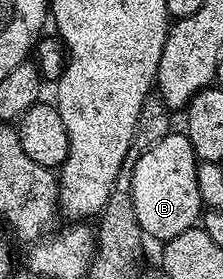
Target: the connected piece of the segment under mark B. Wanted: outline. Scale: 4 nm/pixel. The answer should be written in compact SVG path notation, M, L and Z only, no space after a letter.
M183 133L161 137L161 141L137 161L137 169L131 174L131 192L133 209L137 209L137 221L144 236L170 237L185 233L200 222L204 204L198 195L198 167L193 145Z

